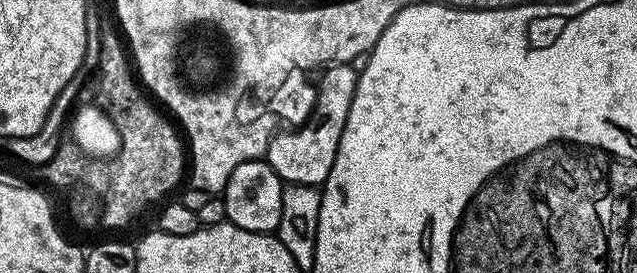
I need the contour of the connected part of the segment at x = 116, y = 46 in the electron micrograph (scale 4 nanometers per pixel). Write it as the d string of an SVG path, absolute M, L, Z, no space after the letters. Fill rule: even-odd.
M109 22L102 23L101 26L101 57L95 73L95 81L97 80L95 104L113 119L117 127L121 139L117 155L108 160L95 160L78 152L76 147L65 146L58 151L44 169L46 178L69 199L70 214L85 228L121 228L124 224L131 223L136 212L143 211L148 204L155 203L154 205L156 205L162 198L168 197L170 195L168 192L180 182L181 171L184 168L186 171L187 168L187 152L183 147L183 140L178 129L168 119L165 121L149 105L150 97L143 91L142 85L135 75L130 53L123 43L118 29L114 25L113 28Z

